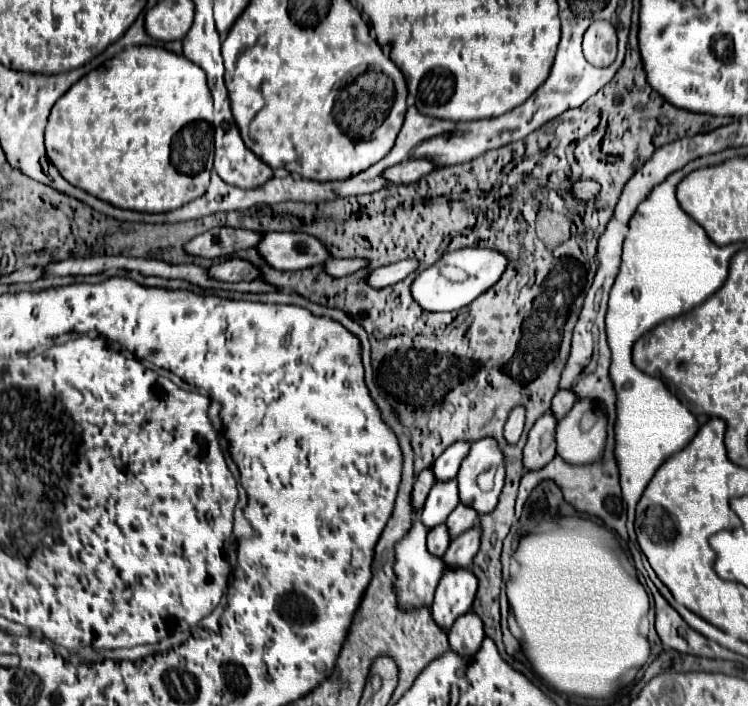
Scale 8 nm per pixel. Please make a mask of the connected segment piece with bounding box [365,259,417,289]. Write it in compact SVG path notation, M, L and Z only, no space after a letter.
M407 259L407 261L399 261L399 263L391 263L385 267L379 267L375 271L369 271L367 275L367 285L373 289L381 289L381 287L389 287L395 285L397 281L405 279L411 271L417 269L417 261Z

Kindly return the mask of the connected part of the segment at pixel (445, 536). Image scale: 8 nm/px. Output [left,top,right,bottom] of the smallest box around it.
[427,525,449,559]

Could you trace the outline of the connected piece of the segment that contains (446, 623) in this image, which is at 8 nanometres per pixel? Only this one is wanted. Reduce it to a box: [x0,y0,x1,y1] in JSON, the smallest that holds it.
[431,569,477,631]

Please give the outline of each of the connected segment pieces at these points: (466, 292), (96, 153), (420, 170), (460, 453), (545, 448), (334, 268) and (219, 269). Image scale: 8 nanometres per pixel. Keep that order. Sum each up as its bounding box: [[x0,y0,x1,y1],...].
[[411,247,507,313],[45,45,213,213],[385,159,435,183],[431,443,471,481],[523,411,557,471],[323,257,365,277],[209,259,259,283]]

